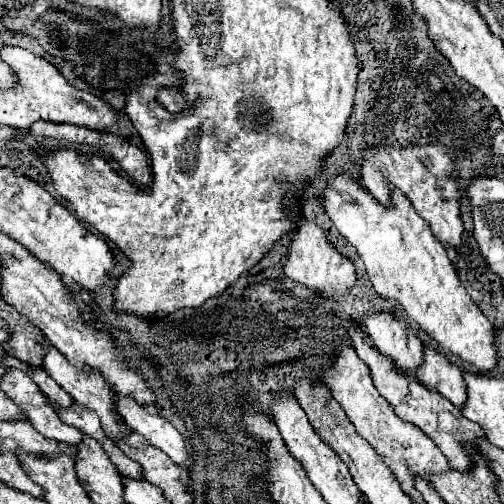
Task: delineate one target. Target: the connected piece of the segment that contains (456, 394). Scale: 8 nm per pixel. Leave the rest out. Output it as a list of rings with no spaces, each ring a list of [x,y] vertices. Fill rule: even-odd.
[[[423,348],[423,364],[419,366],[417,376],[423,384],[427,384],[427,388],[441,392],[441,396],[445,396],[451,404],[463,408],[467,400],[463,372],[445,354],[433,348]]]

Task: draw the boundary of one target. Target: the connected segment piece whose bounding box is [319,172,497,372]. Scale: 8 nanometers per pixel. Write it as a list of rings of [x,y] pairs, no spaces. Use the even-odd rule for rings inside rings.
[[[341,172],[327,180],[319,204],[333,220],[339,234],[355,246],[379,296],[393,300],[403,308],[403,314],[433,336],[445,352],[461,356],[479,372],[495,372],[497,348],[491,322],[469,298],[443,244],[433,236],[431,226],[415,212],[409,198],[393,184],[389,196],[391,206],[383,206],[371,192],[363,190],[353,176]]]

